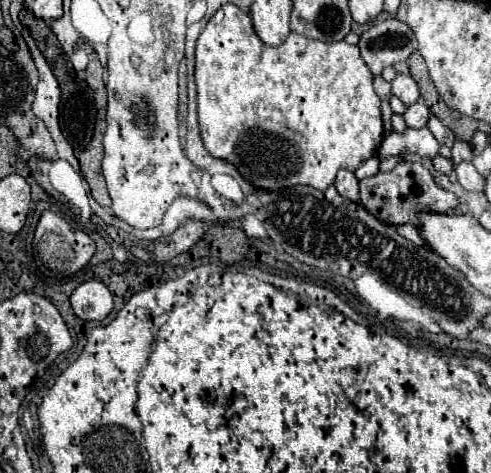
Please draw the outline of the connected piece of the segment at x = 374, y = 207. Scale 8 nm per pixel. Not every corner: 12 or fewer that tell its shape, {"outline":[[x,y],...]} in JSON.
{"outline":[[418,162],[360,180],[360,204],[384,224],[452,212],[458,198]]}

